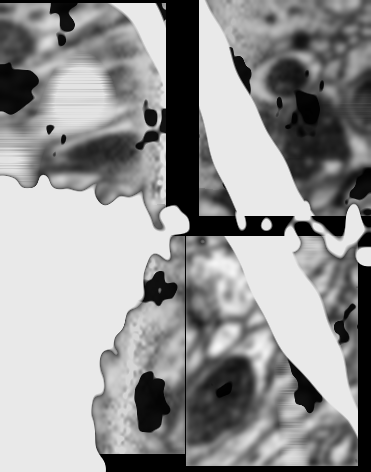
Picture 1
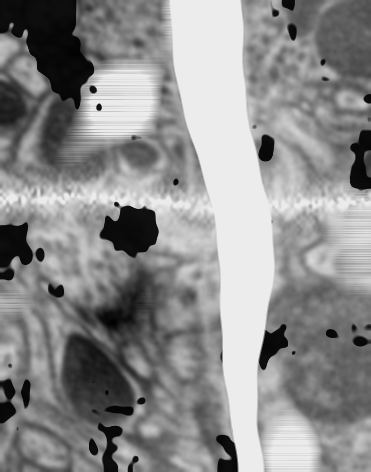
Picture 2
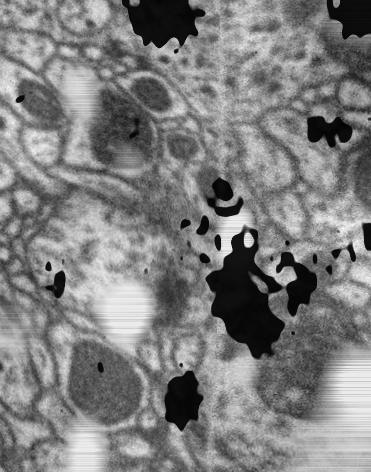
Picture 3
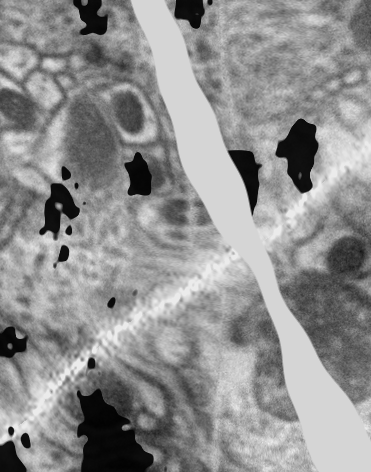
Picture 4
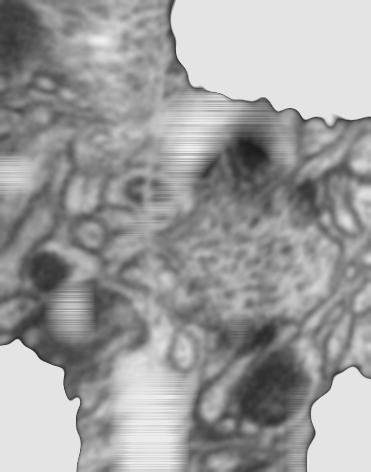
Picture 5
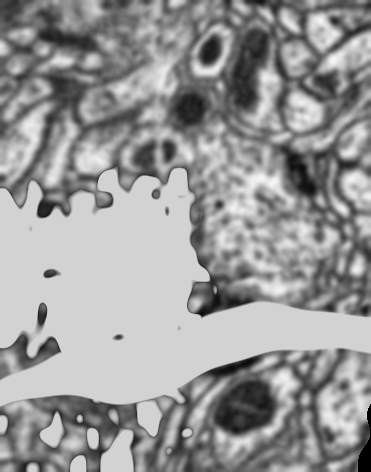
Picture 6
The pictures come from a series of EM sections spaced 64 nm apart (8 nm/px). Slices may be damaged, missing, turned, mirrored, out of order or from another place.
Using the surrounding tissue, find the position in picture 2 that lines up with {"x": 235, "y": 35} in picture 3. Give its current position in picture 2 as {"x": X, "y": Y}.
{"x": 255, "y": 28}

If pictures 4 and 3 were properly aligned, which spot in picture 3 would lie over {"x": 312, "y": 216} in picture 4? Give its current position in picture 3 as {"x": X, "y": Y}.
{"x": 285, "y": 233}

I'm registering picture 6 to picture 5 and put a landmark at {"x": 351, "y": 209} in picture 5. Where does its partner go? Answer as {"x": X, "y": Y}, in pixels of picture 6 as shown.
{"x": 346, "y": 196}

